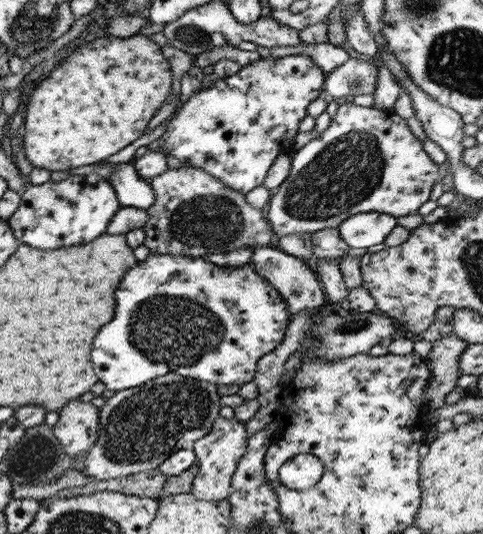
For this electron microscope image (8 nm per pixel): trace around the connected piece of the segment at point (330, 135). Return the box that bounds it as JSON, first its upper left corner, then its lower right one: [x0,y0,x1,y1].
[267,103,439,238]

